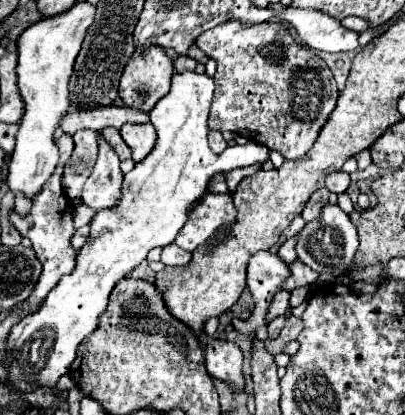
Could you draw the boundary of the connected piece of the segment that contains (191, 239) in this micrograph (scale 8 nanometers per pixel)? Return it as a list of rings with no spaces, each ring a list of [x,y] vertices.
[[[206,192],[190,212],[186,226],[178,232],[176,244],[188,252],[194,252],[222,226],[236,222],[236,214],[238,210],[234,206],[232,194]]]

